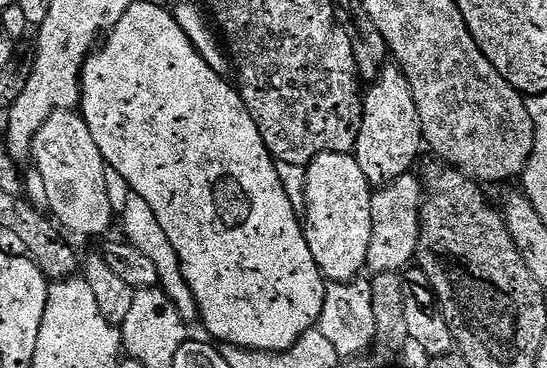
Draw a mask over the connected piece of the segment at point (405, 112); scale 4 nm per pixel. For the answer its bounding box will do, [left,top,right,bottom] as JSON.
[352,62,424,186]

